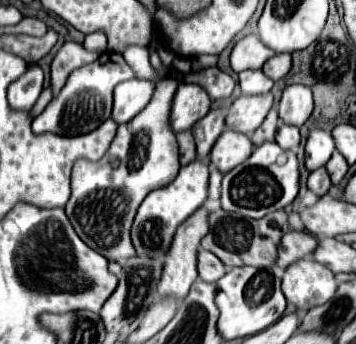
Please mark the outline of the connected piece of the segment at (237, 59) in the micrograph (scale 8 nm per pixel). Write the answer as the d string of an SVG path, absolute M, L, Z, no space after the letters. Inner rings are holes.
M247 35L235 43L229 63L235 73L241 73L245 69L261 69L265 65L265 61L273 55L275 53L269 51L257 35Z

